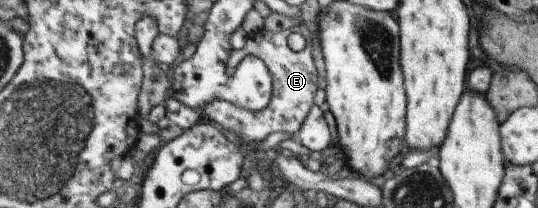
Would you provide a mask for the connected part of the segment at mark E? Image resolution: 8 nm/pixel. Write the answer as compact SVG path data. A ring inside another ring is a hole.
M302 22L301 25L282 31L279 33L269 33L266 29L257 31L253 35L246 36L246 44L240 50L233 50L229 65L231 69L236 69L241 61L246 57L257 56L260 57L269 67L271 75L273 75L273 97L267 109L263 111L249 111L248 109L241 109L233 102L217 99L209 105L205 105L201 112L206 120L216 123L221 129L226 131L231 136L235 134L242 139L242 141L260 142L267 139L271 133L298 133L301 126L305 123L305 119L312 111L315 105L315 93L319 89L319 75L317 75L317 67L313 61L313 49L311 49L311 31L307 29ZM291 33L299 33L305 40L306 46L301 51L293 51L287 43Z

